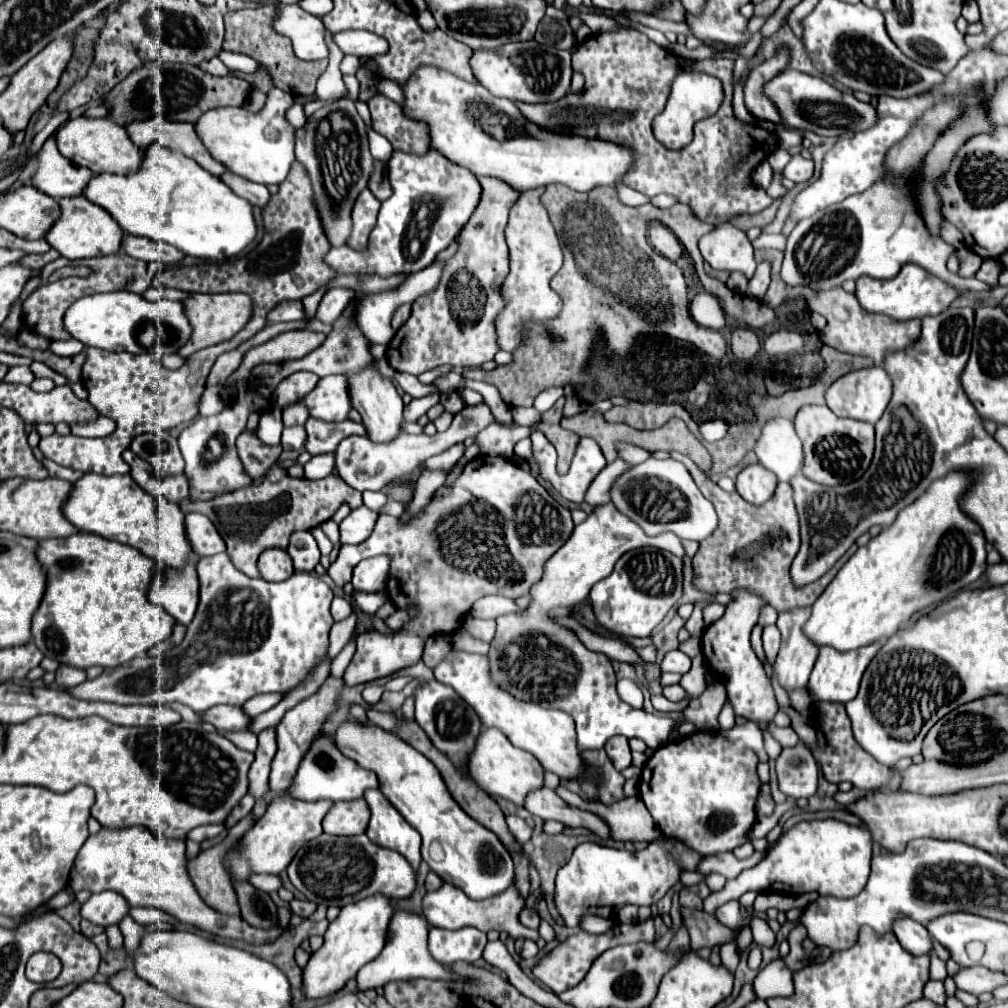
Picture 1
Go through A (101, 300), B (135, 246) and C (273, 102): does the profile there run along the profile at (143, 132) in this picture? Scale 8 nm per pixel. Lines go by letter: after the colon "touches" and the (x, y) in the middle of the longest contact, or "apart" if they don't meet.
A: apart
B: apart
C: touches (207, 149)

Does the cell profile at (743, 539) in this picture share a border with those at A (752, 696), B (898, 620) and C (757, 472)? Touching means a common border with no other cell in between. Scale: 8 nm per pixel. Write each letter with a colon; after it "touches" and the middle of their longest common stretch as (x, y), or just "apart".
A: touches (751, 592)
B: touches (824, 590)
C: touches (752, 502)

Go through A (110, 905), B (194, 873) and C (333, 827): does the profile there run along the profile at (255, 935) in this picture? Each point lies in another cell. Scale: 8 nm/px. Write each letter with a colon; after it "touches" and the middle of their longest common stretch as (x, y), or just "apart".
A: touches (115, 892)
B: touches (201, 896)
C: apart

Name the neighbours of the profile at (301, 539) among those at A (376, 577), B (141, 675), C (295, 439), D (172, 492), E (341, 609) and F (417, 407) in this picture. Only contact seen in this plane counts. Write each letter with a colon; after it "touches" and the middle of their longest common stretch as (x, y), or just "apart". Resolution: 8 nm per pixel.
A: apart
B: touches (304, 572)
C: apart
D: apart
E: apart
F: apart

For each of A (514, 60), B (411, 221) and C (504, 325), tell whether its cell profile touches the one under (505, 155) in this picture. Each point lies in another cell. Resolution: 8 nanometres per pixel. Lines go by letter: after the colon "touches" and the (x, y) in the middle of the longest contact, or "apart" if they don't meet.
A: touches (494, 94)
B: touches (452, 162)
C: touches (533, 187)

